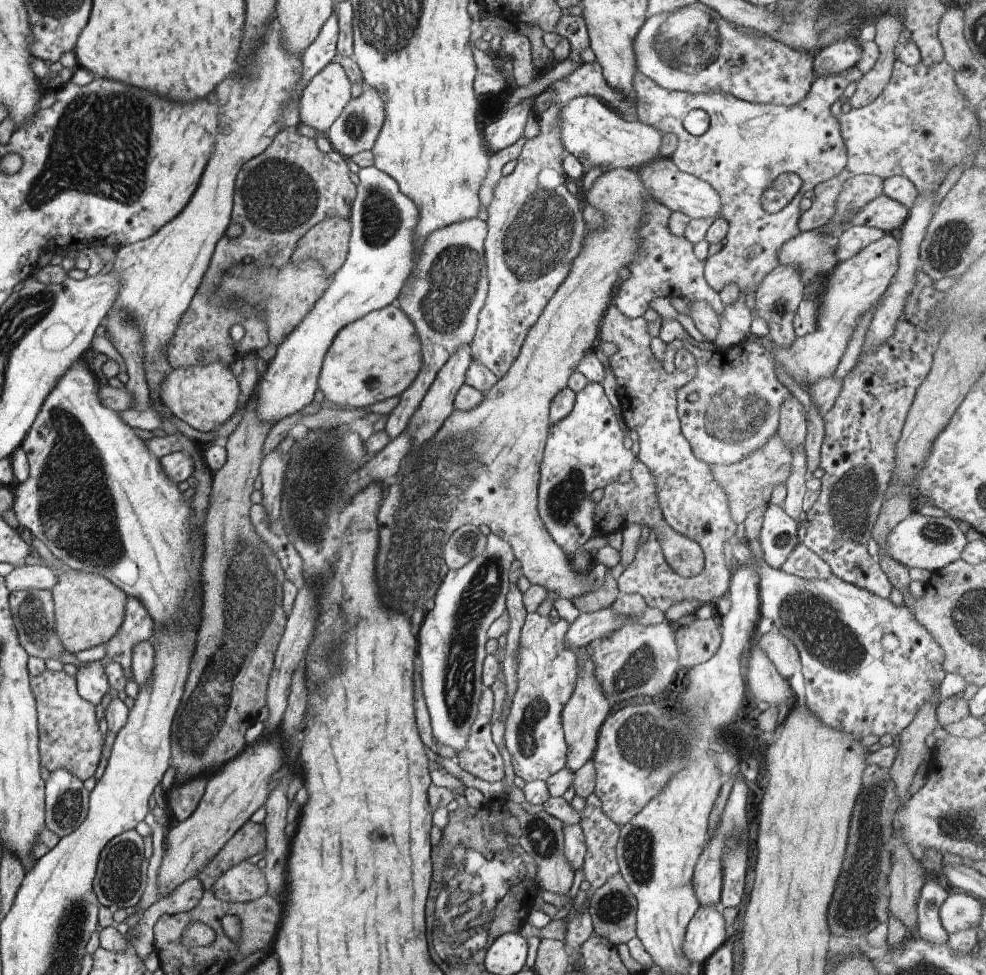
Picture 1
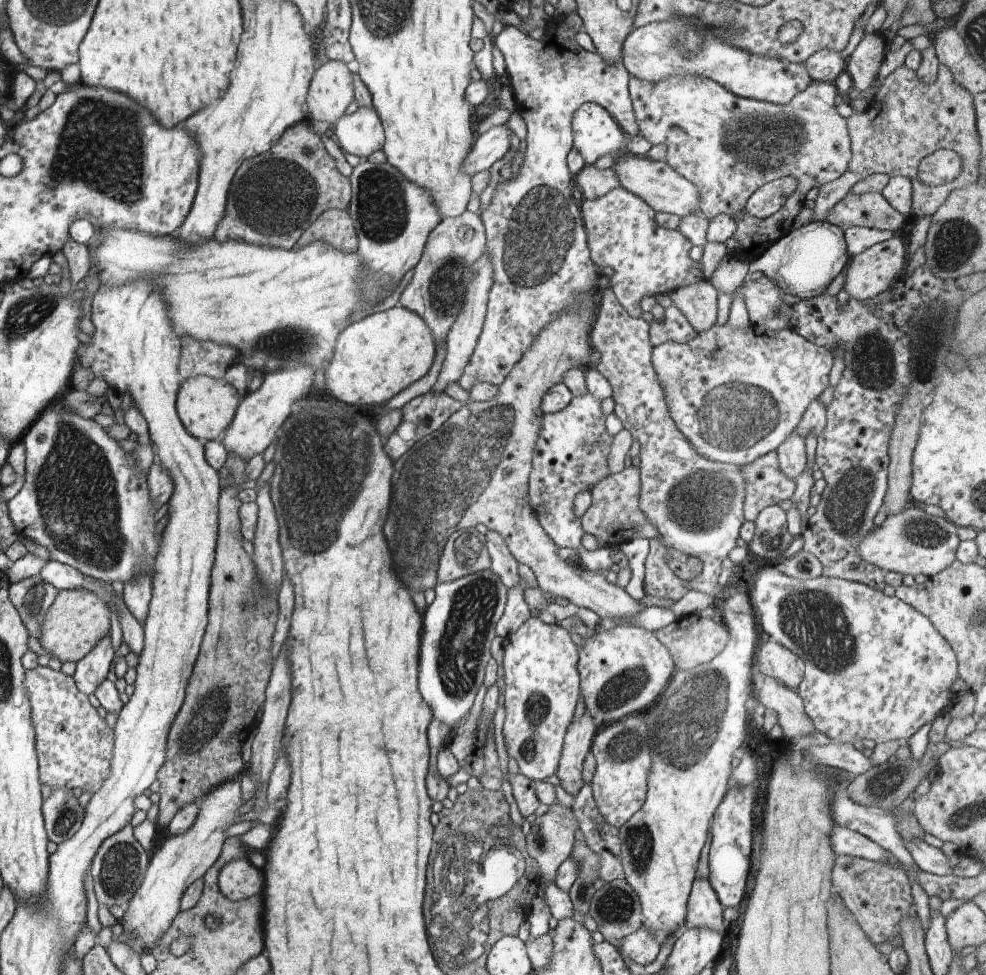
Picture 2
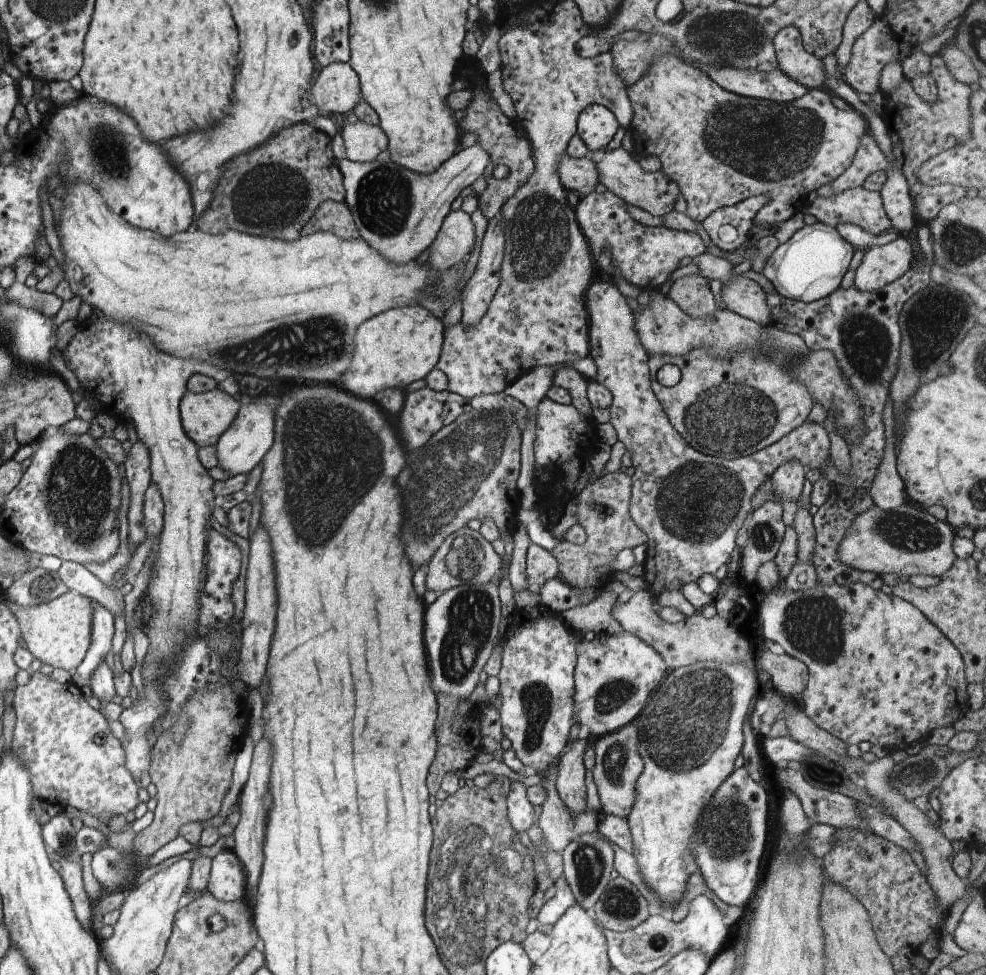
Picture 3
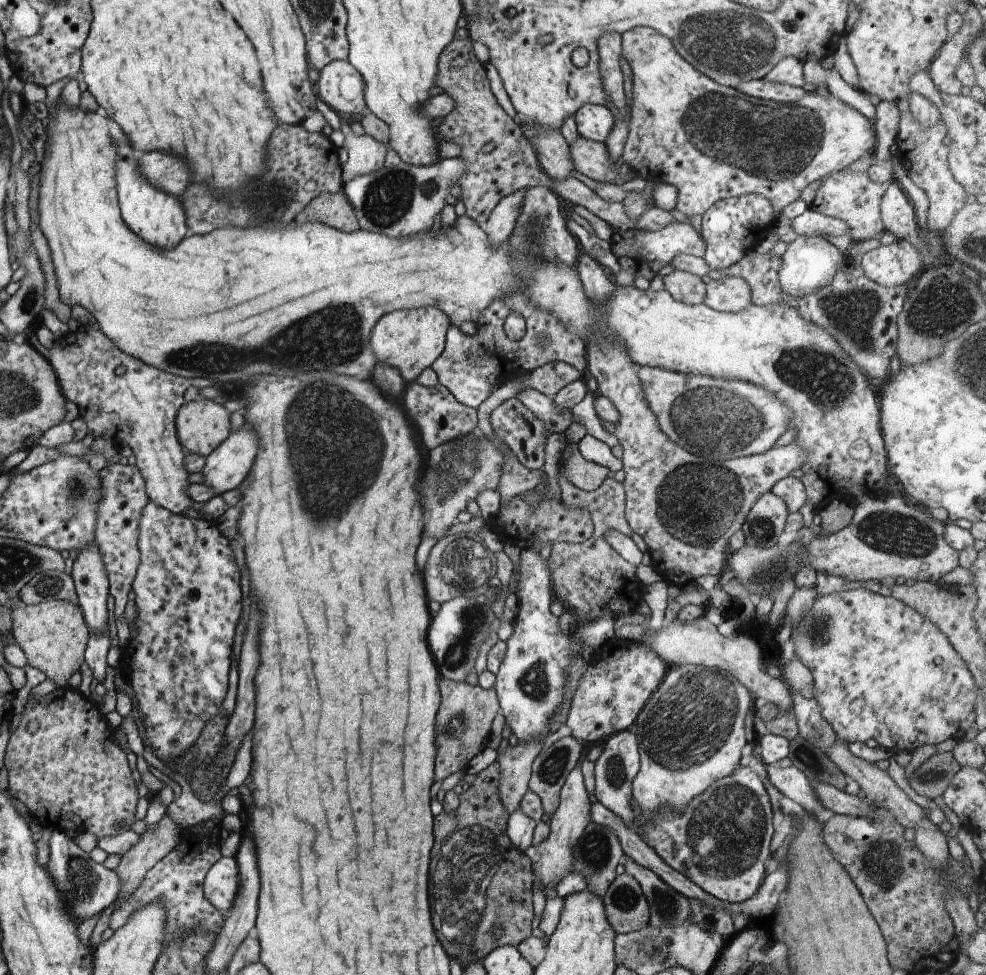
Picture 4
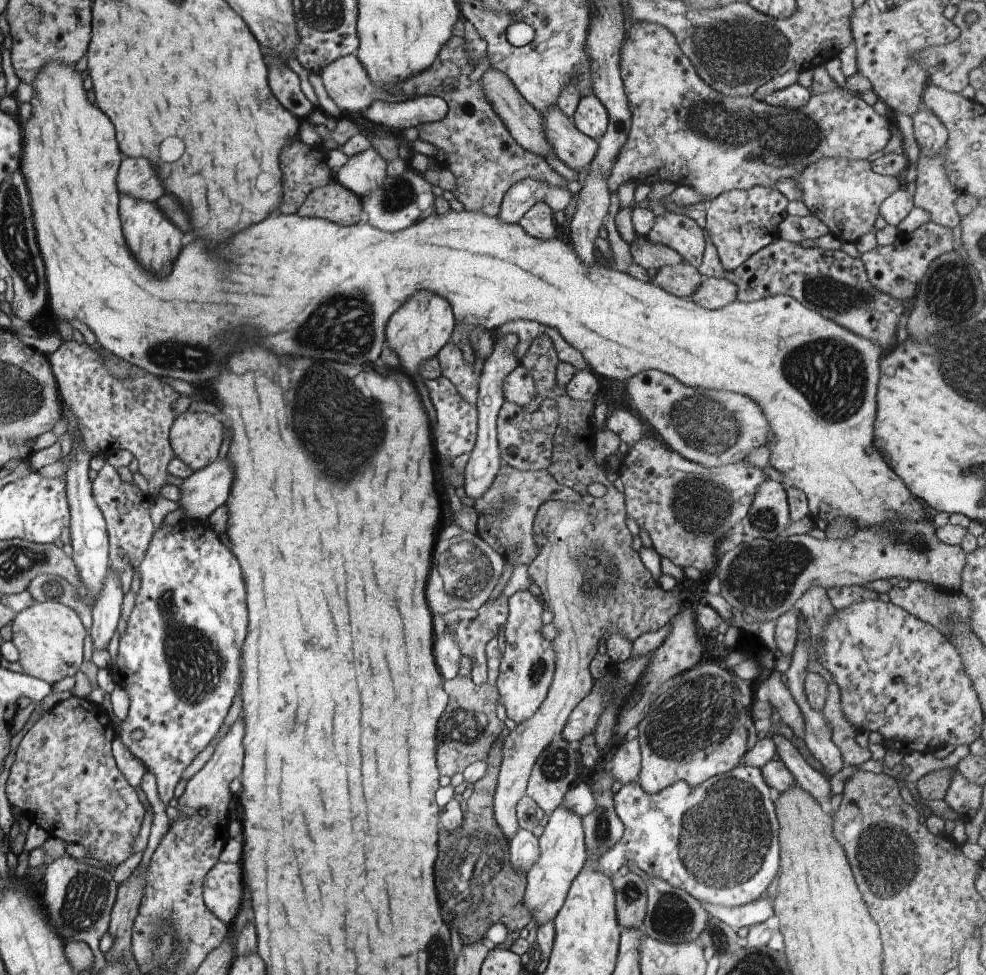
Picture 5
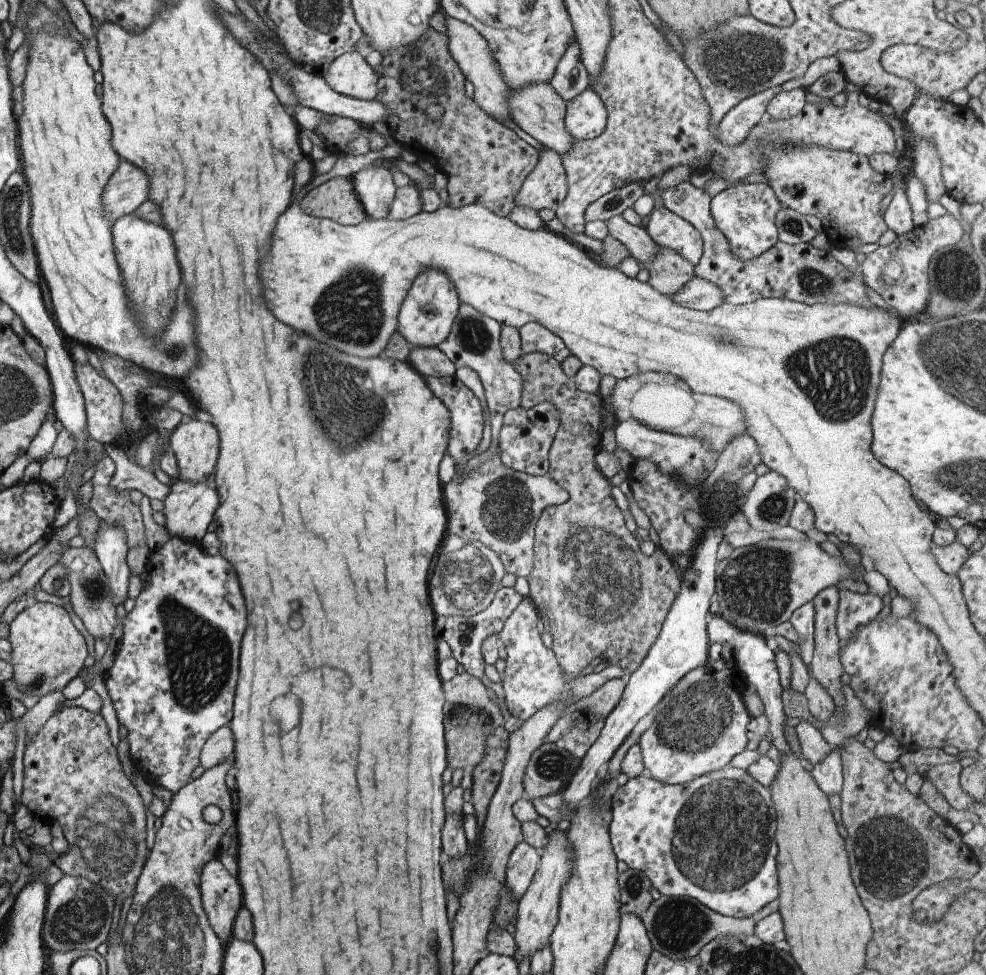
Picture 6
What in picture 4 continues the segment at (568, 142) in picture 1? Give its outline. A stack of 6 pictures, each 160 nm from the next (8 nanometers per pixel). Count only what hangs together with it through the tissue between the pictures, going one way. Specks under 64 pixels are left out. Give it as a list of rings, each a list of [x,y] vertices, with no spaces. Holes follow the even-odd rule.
[[[592,103],[583,104],[573,117],[579,136],[599,143],[606,140],[614,122],[608,107]]]

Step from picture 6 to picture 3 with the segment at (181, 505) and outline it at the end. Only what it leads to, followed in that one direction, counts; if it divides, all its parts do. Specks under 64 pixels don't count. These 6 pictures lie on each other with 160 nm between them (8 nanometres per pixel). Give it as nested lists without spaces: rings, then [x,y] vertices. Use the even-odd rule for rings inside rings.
[[[254,400],[246,406],[241,406],[233,423],[222,433],[216,444],[218,467],[228,472],[230,477],[248,475],[270,450],[274,440],[274,417],[272,408],[258,405]]]

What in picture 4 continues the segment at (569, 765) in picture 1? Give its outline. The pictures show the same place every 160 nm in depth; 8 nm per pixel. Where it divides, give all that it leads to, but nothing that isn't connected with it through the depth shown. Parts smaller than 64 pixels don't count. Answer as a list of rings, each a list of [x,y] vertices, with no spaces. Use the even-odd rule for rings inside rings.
[[[579,766],[573,767],[564,786],[561,788],[559,805],[551,816],[549,835],[546,840],[534,846],[534,855],[531,856],[531,866],[535,878],[540,880],[541,889],[547,900],[557,896],[557,884],[574,869],[574,847],[582,838],[582,833],[591,821],[591,802],[588,799],[583,772]]]

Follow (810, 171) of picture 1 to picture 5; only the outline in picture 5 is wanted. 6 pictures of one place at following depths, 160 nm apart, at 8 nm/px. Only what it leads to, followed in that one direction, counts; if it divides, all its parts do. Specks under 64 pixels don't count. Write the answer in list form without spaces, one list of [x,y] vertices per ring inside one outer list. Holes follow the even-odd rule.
[[[634,21],[630,30],[628,30],[628,34],[626,34],[626,41],[622,45],[619,59],[621,77],[631,112],[631,125],[626,142],[622,145],[614,166],[611,168],[611,175],[607,180],[607,185],[611,193],[617,191],[620,185],[628,182],[628,180],[635,182],[637,185],[644,183],[651,186],[663,180],[671,181],[677,186],[688,185],[695,188],[698,192],[702,192],[704,196],[708,196],[710,200],[716,198],[723,192],[734,189],[746,190],[756,185],[772,187],[774,189],[776,188],[774,183],[780,180],[780,178],[793,178],[796,173],[803,171],[809,164],[815,163],[817,160],[823,158],[838,157],[850,160],[867,160],[872,154],[884,150],[891,138],[892,126],[888,123],[886,117],[876,113],[872,104],[868,104],[861,96],[849,95],[839,86],[832,89],[829,93],[812,95],[805,107],[797,109],[773,107],[763,101],[757,101],[754,97],[725,97],[723,94],[716,92],[700,78],[694,63],[682,52],[674,34],[665,26],[656,23]]]

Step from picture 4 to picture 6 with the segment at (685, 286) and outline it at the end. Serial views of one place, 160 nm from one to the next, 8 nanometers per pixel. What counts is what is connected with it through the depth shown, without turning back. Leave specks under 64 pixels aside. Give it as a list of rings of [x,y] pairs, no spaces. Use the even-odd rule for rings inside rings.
[[[668,247],[657,248],[655,257],[641,268],[649,272],[650,286],[663,295],[672,296],[695,276],[695,265]]]

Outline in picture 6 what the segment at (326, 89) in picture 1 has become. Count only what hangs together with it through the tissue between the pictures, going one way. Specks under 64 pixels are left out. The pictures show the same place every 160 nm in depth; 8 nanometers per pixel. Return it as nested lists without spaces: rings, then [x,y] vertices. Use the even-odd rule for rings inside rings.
[[[345,52],[329,64],[325,81],[332,90],[363,101],[371,101],[378,94],[376,71],[358,52]]]

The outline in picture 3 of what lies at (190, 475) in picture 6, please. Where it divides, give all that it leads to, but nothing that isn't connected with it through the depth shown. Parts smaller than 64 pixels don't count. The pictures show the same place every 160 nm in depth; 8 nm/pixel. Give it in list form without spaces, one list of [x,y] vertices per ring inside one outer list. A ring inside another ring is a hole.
[[[220,389],[203,393],[186,391],[180,404],[185,433],[200,447],[214,447],[233,423],[240,403]]]

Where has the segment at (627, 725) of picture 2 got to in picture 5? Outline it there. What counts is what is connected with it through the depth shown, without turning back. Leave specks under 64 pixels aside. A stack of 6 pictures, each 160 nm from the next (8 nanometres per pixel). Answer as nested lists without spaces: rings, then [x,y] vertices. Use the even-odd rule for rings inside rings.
[[[636,739],[623,740],[603,757],[604,769],[608,769],[615,780],[625,785],[638,781],[641,771],[641,748]]]

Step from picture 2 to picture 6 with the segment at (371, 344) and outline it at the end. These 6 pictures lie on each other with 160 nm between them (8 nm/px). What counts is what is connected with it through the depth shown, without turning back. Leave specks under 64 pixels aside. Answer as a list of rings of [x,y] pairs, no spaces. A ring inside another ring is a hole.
[[[428,267],[418,273],[401,302],[397,331],[411,346],[437,347],[449,337],[461,303],[451,278],[444,271]]]

